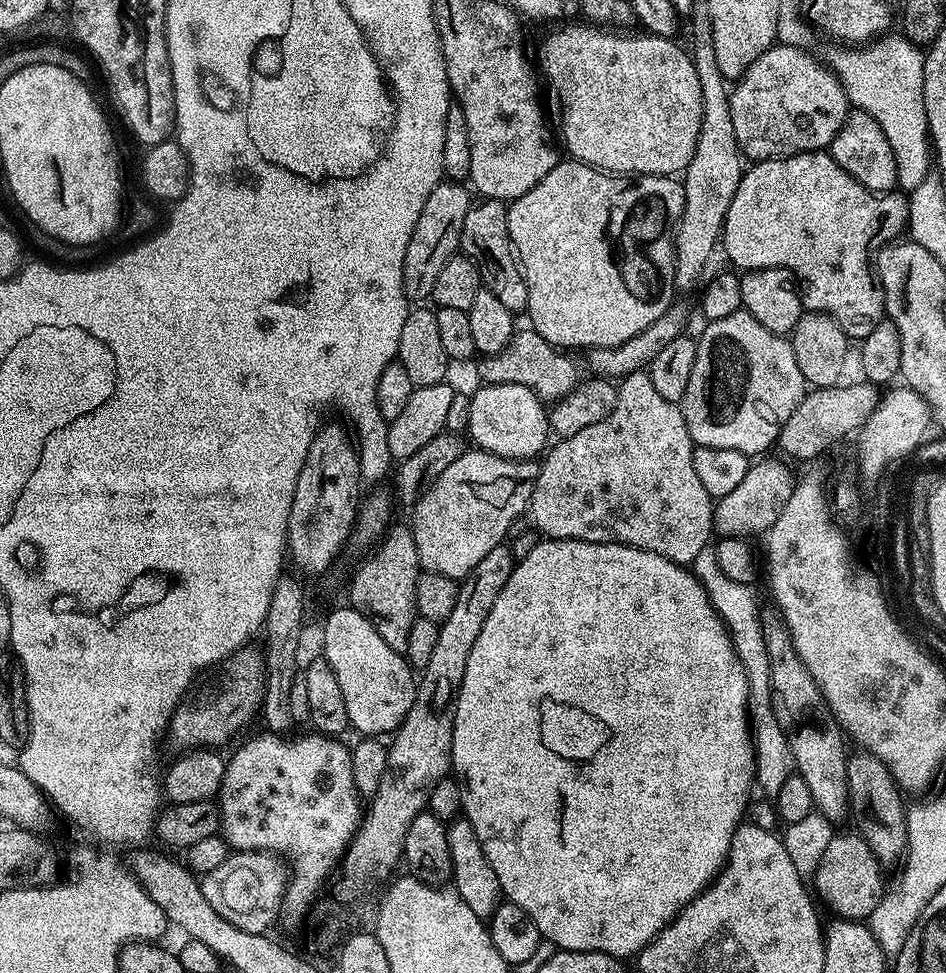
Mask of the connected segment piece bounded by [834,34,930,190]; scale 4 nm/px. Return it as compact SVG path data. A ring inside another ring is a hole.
M884 34L863 46L848 46L834 67L835 75L853 109L870 114L886 134L894 150L896 182L901 189L911 190L928 175L930 137L926 102L924 101L925 53L903 34Z

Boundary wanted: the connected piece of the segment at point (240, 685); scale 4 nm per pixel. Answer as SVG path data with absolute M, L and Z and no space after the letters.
M245 646L223 656L217 664L213 664L203 674L196 677L191 688L180 697L176 709L172 711L170 731L184 750L220 750L227 740L232 740L252 719L257 719L264 702L264 687L266 686L267 664L265 653L258 647Z

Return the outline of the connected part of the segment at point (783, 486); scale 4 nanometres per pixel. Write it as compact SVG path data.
M760 458L755 461L749 468L746 470L746 478L742 478L742 483L736 487L735 490L730 490L730 494L726 494L725 496L719 497L715 501L714 504L714 528L717 533L721 537L726 536L738 536L741 538L753 538L752 536L756 536L759 534L767 533L768 528L770 526L774 526L774 522L778 522L778 514L782 514L782 506L786 506L786 502L790 502L790 494L796 489L797 481L795 479L792 480L792 472L787 468L786 465L783 464L780 460L764 460L768 458Z

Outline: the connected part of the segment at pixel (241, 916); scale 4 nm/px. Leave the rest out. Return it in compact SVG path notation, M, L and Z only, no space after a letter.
M238 851L229 854L222 866L199 877L199 881L202 894L206 894L206 902L214 906L214 911L222 914L230 926L238 926L238 930L250 934L269 931L276 915L281 915L284 893L290 882L285 867L271 853Z

